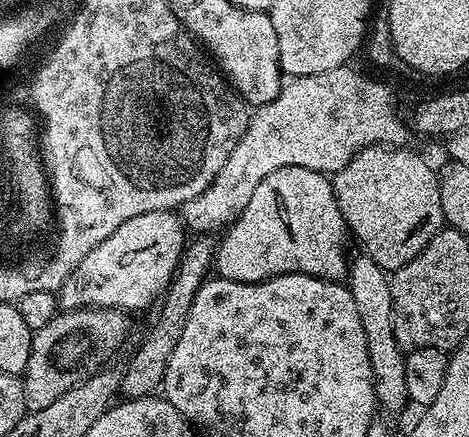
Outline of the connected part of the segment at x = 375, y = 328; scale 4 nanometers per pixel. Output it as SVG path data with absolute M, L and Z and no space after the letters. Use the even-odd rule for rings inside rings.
M365 253L350 260L345 276L345 286L353 293L353 301L357 305L357 313L361 317L361 329L365 329L365 341L369 349L369 365L375 378L375 402L387 411L399 411L408 406L409 400L405 389L404 348L399 346L393 333L393 293L388 272L384 271L373 257Z

